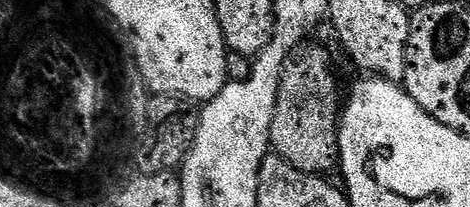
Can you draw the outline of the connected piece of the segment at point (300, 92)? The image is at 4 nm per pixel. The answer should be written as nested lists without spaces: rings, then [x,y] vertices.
[[[315,41],[298,44],[284,61],[276,113],[272,117],[270,145],[273,154],[286,159],[296,169],[321,176],[339,166],[338,129],[344,95],[338,92],[334,63],[330,55]]]

